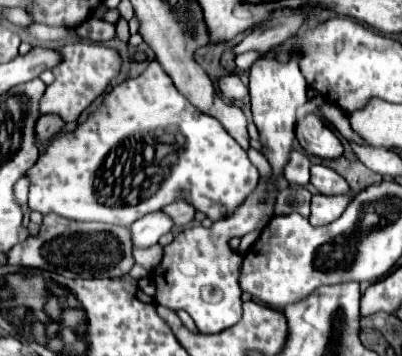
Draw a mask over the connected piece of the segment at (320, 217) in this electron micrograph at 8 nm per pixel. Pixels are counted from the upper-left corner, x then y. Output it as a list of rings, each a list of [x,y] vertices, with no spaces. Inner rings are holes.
[[[315,195],[311,201],[311,213],[309,213],[311,225],[329,225],[345,211],[349,201],[351,199],[347,195],[333,195],[333,197]]]

